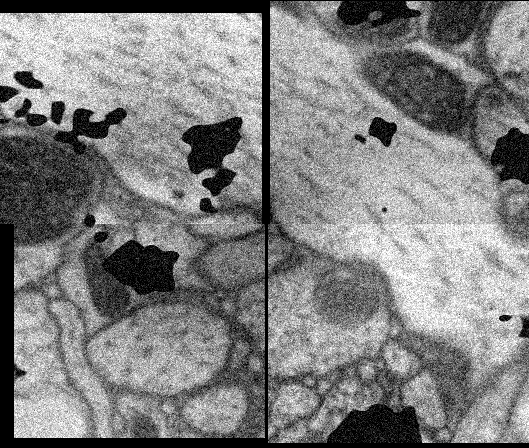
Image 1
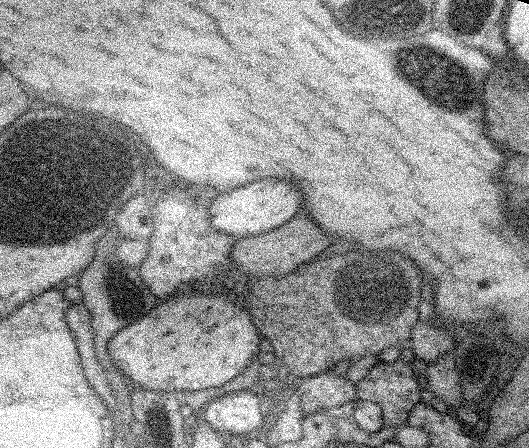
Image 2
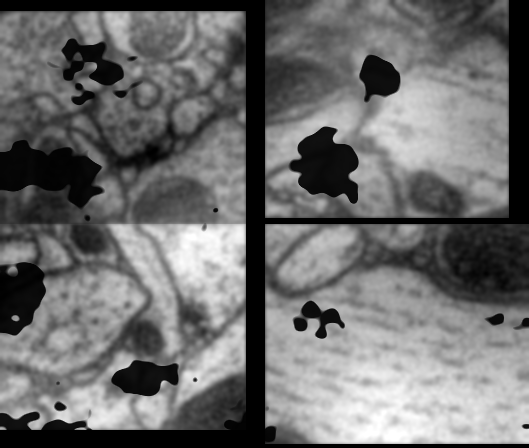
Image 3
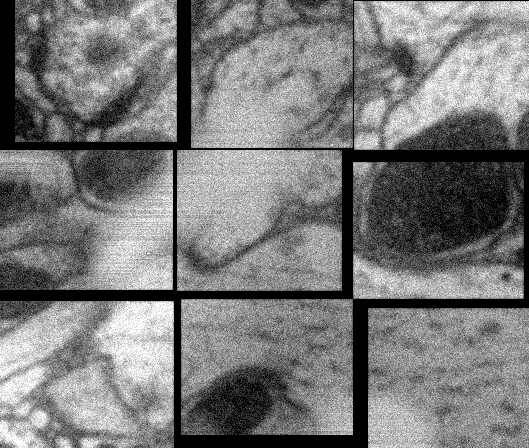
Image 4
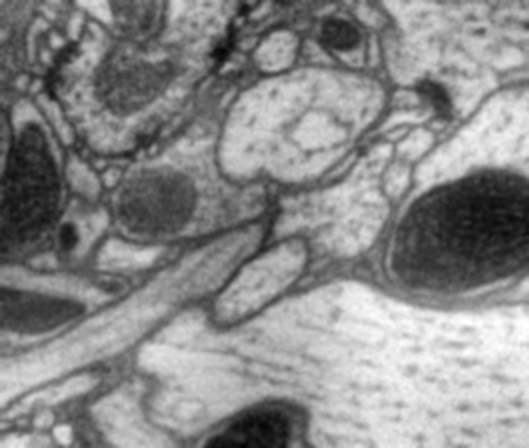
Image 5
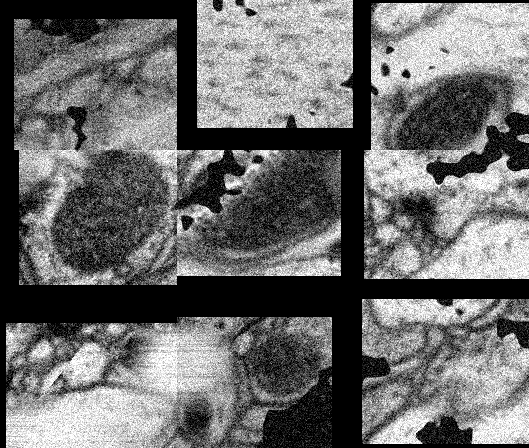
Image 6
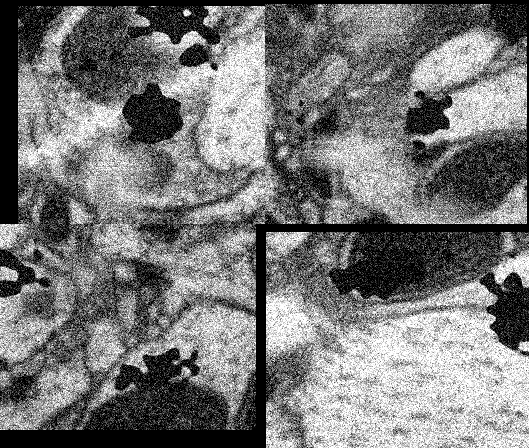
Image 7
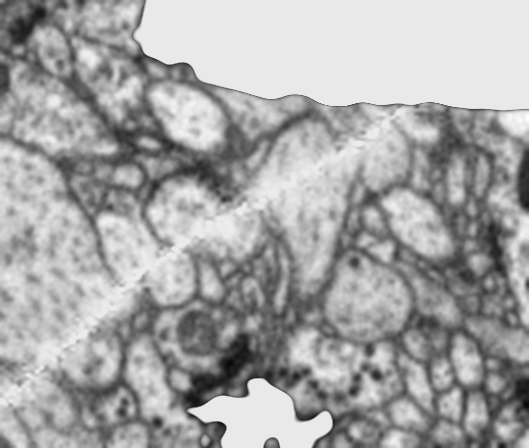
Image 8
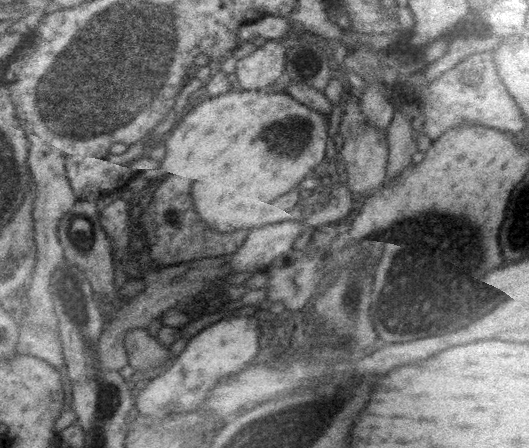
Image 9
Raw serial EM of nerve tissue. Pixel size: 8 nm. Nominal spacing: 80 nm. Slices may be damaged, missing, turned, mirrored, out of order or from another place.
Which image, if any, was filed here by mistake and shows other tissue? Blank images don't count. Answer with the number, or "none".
8

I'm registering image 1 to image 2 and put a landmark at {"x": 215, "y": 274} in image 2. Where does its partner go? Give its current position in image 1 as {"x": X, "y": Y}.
{"x": 201, "y": 272}

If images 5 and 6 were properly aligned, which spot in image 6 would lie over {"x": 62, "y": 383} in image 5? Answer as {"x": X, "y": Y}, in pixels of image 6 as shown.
{"x": 52, "y": 99}

